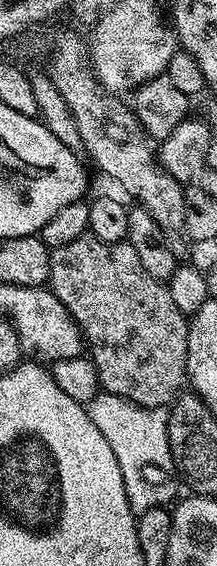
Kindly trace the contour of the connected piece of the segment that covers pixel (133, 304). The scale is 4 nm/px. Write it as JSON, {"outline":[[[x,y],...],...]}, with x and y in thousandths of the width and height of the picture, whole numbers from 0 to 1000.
{"outline":[[[392,412],[290,438],[253,438],[226,451],[221,511],[327,551],[355,578],[373,581],[406,631],[429,634],[470,691],[604,707],[700,724],[760,721],[839,694],[862,675],[862,601],[871,562],[788,530],[765,500],[714,495],[659,473],[622,438],[590,424],[498,428]]]}

